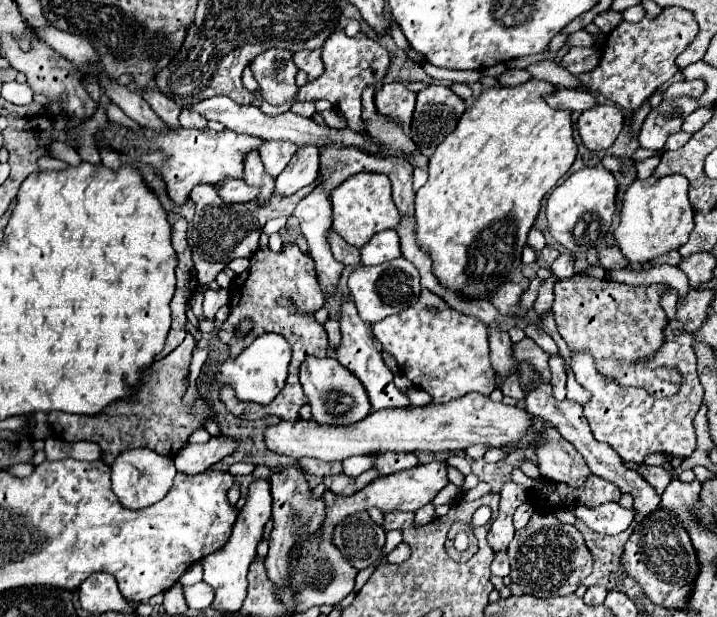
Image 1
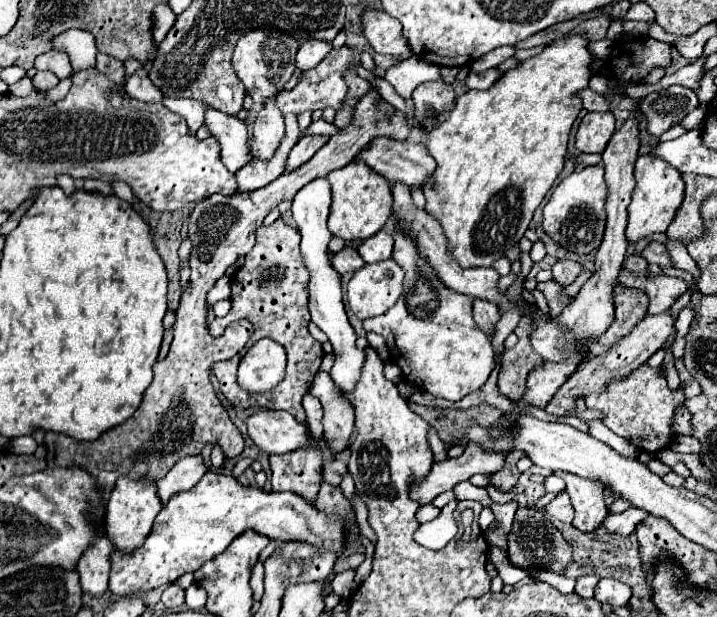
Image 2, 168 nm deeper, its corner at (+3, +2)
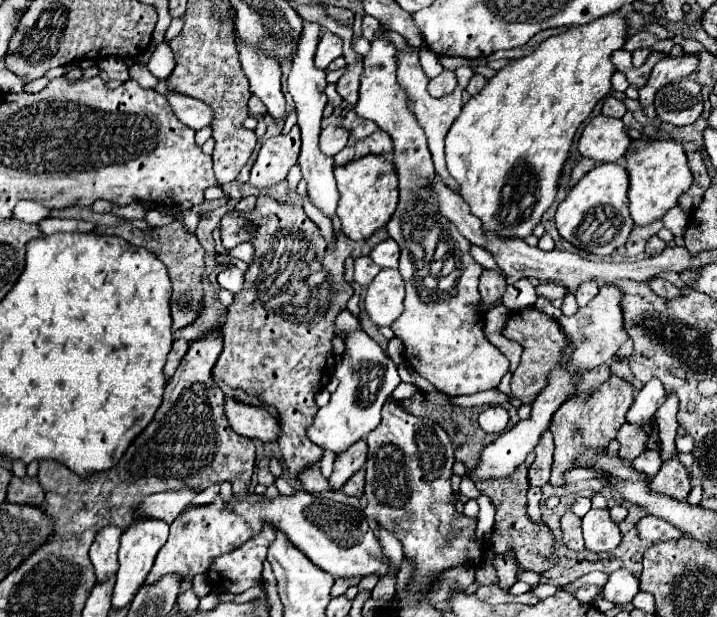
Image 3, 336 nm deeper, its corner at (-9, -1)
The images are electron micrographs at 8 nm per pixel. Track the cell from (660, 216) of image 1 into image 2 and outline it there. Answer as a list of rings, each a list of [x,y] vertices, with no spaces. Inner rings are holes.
[[[640,156],[636,160],[634,178],[636,188],[632,192],[632,202],[628,206],[628,228],[626,228],[626,238],[632,244],[636,244],[642,238],[650,238],[656,232],[666,232],[684,200],[684,180],[680,172],[660,158]]]

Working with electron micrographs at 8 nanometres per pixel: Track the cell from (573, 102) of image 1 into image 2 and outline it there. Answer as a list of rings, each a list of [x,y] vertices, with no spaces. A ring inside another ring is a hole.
[[[590,88],[580,90],[576,96],[582,100],[584,110],[600,110],[600,112],[606,112],[606,110],[608,110],[608,102],[606,102],[606,98],[600,96],[600,94],[596,94],[596,92],[590,90]]]

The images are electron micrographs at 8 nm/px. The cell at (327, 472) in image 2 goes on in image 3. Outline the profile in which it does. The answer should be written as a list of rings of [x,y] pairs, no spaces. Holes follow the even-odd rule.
[[[360,469],[360,473],[352,475],[352,477],[344,483],[342,493],[350,495],[350,497],[362,497],[362,493],[364,493],[364,469]]]

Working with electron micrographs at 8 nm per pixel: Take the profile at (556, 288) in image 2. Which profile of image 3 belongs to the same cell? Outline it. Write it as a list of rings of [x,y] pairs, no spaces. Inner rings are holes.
[[[540,283],[540,285],[536,287],[536,291],[538,291],[538,297],[546,297],[546,299],[552,301],[552,299],[564,297],[566,287],[560,285],[560,283]]]

